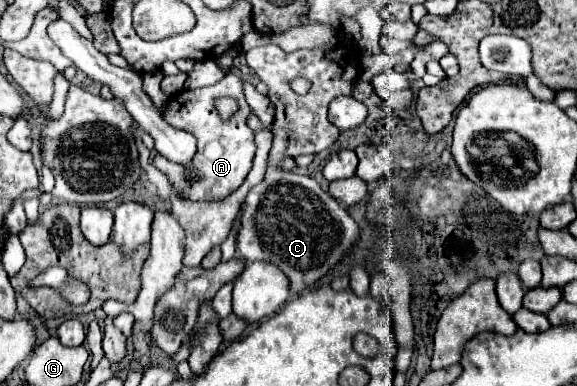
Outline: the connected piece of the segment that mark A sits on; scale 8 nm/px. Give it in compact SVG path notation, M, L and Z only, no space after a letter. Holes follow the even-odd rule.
M226 74L214 86L196 88L196 90L180 90L178 94L170 96L166 108L162 110L162 118L170 126L194 134L198 140L198 150L188 166L168 162L160 154L154 156L152 164L168 176L168 180L178 196L182 196L186 200L194 200L194 202L224 200L238 186L242 186L242 182L246 180L246 176L252 168L256 146L254 146L254 132L246 124L248 114L250 114L250 106L244 100L242 78L238 74ZM222 96L230 96L238 102L238 110L232 114L230 120L222 120L214 106L214 102Z

